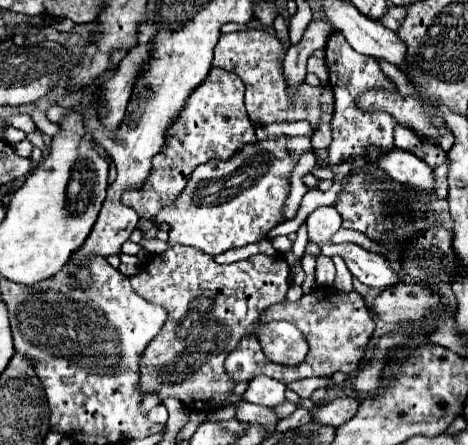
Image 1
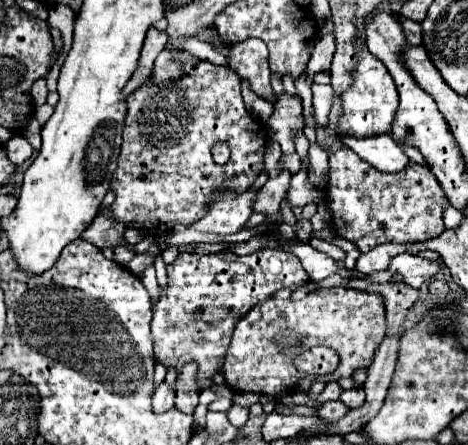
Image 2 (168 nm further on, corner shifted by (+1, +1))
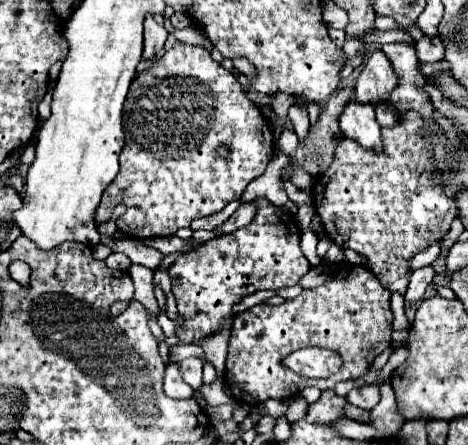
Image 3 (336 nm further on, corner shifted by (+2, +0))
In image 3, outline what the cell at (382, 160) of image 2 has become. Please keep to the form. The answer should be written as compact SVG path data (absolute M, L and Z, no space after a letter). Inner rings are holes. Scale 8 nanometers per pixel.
M350 100L340 116L340 130L346 138L356 140L362 148L380 150L382 146L382 132L370 104Z

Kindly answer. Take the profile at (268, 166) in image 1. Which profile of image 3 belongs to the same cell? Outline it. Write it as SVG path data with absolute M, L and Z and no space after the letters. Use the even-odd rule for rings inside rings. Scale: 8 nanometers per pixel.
M158 266L156 272L154 272L154 282L158 286L162 286L162 290L168 294L170 292L170 276L168 276L168 270L164 266Z

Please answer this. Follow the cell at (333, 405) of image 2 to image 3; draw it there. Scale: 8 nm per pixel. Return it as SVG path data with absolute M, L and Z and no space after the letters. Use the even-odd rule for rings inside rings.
M346 404L346 406L344 406L344 416L352 418L352 420L356 420L356 422L368 422L368 420L370 420L370 416L368 416L366 410L360 410L360 408L352 406L352 404Z

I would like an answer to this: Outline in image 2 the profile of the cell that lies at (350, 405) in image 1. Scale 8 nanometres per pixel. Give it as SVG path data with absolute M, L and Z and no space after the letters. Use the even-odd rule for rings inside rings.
M351 389L351 391L343 391L341 393L341 401L349 407L349 409L355 409L355 407L361 407L365 403L365 391L363 389Z

